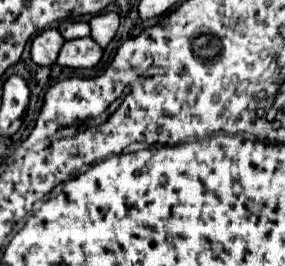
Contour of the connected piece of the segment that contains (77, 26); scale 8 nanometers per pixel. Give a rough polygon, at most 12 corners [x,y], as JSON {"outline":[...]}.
{"outline":[[60,22],[66,40],[90,36],[86,22]]}

